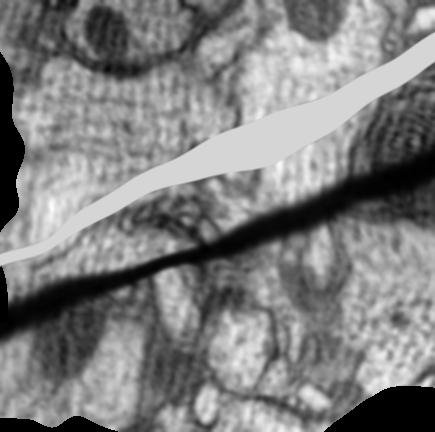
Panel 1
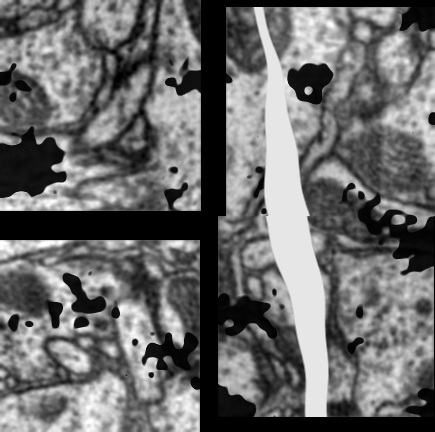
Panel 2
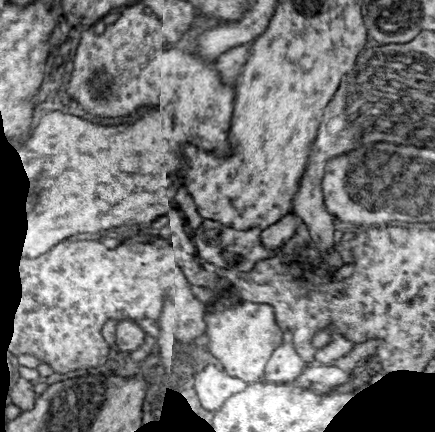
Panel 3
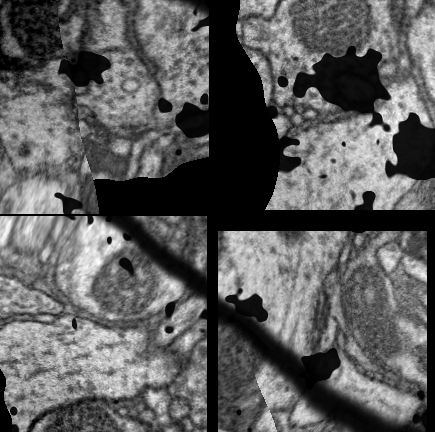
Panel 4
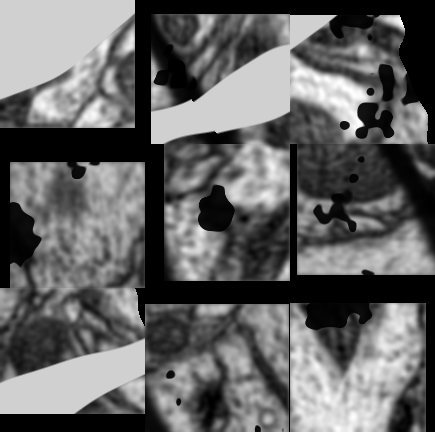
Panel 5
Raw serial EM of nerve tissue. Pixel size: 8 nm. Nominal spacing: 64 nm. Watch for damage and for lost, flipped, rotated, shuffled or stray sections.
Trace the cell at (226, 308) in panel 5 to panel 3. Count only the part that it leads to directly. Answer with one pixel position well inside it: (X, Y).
(274, 235)

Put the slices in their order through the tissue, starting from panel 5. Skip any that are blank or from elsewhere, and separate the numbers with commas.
5, 4, 2, 1, 3

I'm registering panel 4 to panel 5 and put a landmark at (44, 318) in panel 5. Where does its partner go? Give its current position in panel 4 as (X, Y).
(364, 262)

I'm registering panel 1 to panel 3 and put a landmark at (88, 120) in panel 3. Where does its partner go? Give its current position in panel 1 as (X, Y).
(94, 64)

